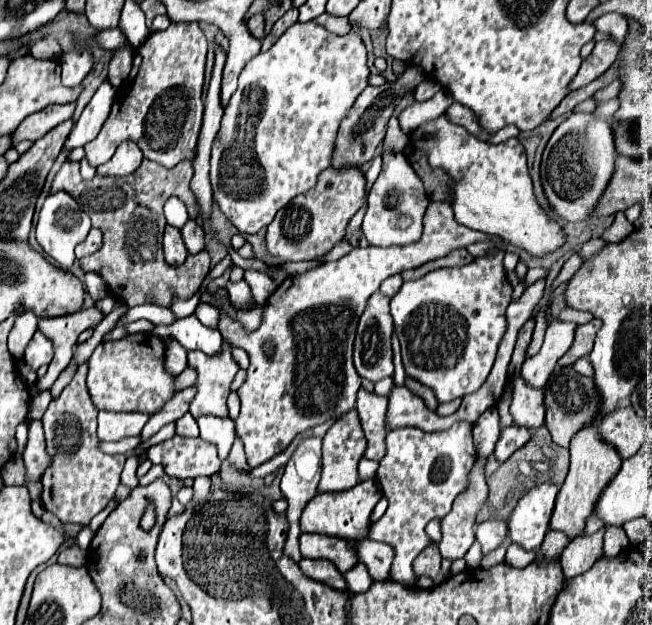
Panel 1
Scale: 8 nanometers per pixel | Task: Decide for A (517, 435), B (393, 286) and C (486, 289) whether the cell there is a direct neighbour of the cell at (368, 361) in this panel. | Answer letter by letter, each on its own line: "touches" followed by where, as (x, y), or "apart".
A: apart
B: touches (384, 294)
C: touches (391, 315)

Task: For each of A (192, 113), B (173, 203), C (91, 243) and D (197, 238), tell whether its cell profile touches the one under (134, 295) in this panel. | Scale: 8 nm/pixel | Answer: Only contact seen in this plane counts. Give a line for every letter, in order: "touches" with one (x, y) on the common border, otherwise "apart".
A: touches (166, 166)
B: touches (162, 210)
C: touches (101, 242)
D: touches (196, 253)

